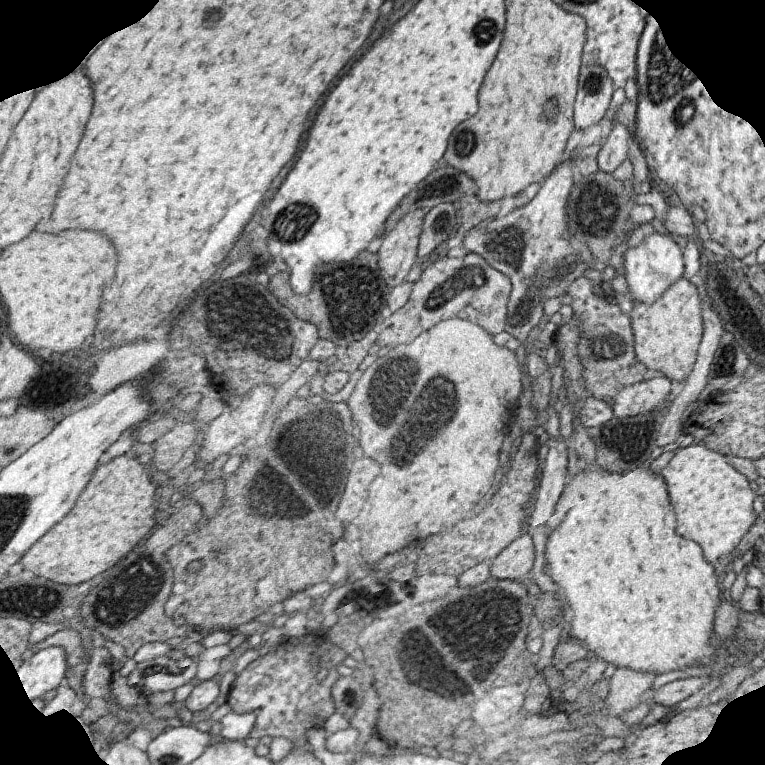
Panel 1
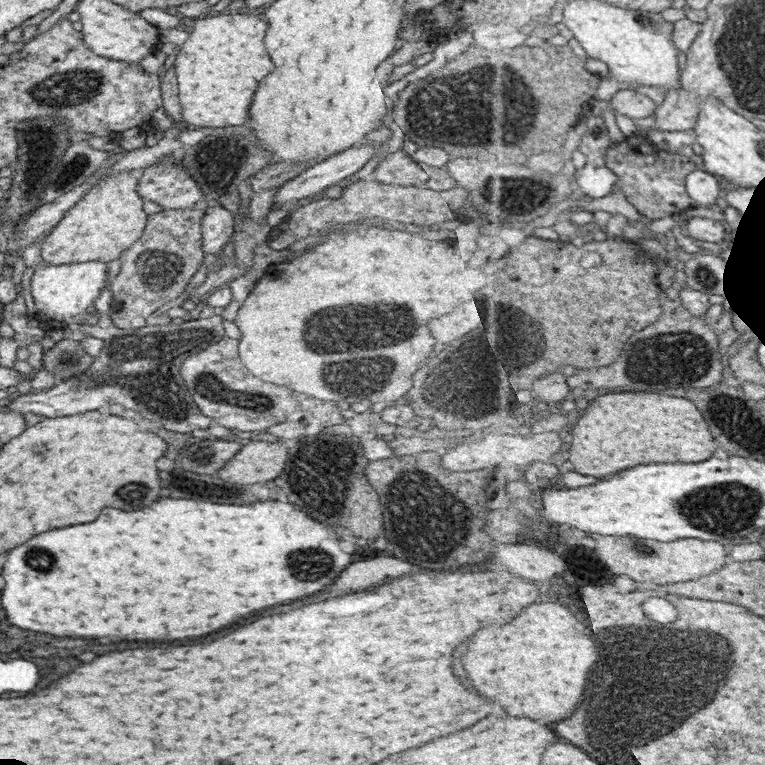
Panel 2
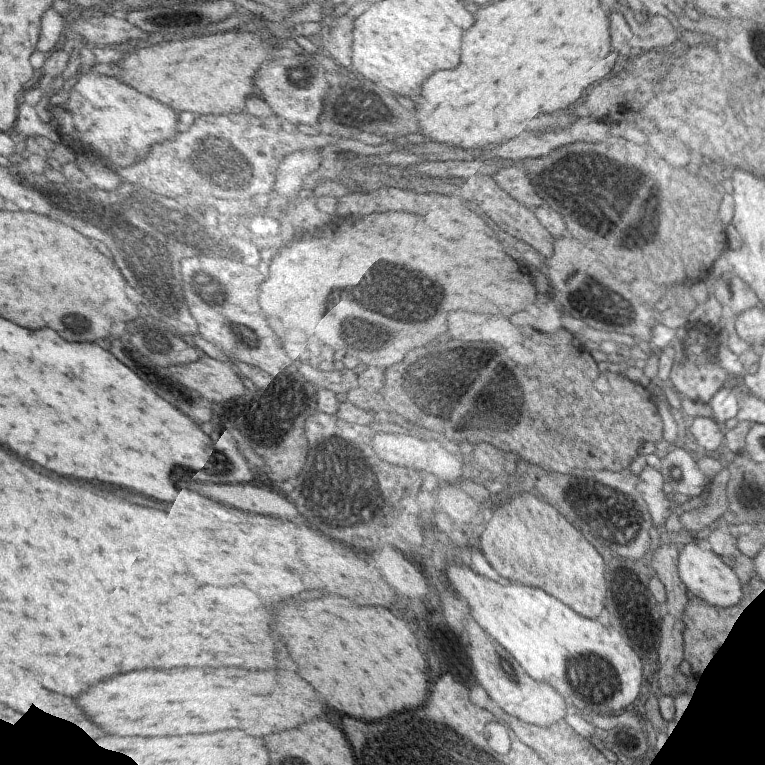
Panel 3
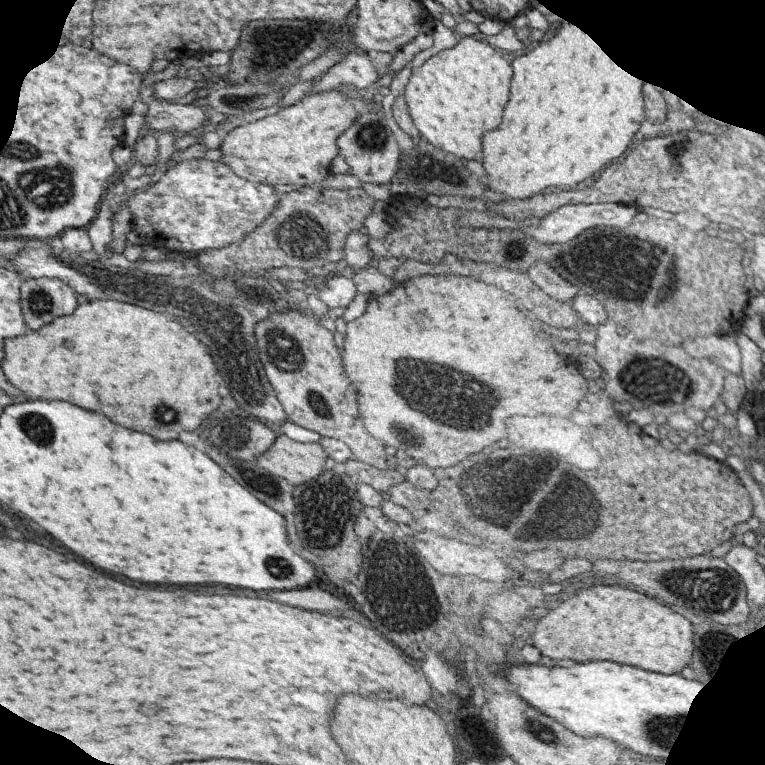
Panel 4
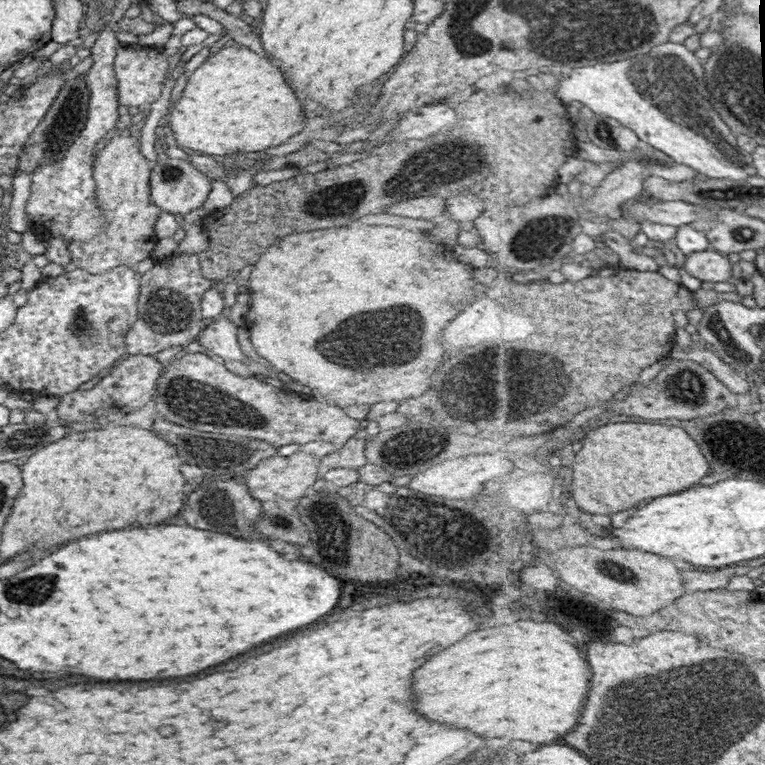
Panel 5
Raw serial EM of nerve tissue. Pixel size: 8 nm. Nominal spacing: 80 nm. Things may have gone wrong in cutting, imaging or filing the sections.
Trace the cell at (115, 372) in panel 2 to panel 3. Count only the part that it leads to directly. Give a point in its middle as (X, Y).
(143, 231)

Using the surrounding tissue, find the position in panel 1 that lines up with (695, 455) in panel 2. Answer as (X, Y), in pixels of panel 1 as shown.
(40, 550)

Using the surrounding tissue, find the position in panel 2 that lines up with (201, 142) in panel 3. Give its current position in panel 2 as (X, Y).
(140, 266)

